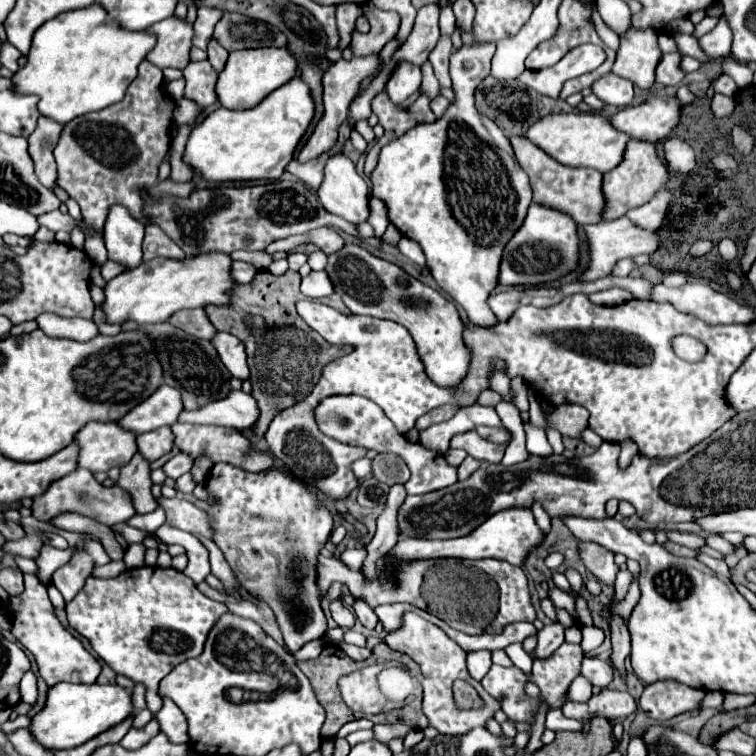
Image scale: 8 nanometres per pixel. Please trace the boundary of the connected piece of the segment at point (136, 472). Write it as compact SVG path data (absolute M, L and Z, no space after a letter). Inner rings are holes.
M136 453L132 457L132 461L120 469L118 485L130 493L136 513L144 515L158 507L156 499L150 493L150 487L152 487L150 465L148 465L148 461L144 461L144 457L140 457L140 453Z

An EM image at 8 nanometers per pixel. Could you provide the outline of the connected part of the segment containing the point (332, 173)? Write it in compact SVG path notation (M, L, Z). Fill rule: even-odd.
M336 155L328 159L326 177L318 189L320 203L326 211L344 217L350 223L366 223L370 209L368 209L368 185L356 173L354 163L344 155Z

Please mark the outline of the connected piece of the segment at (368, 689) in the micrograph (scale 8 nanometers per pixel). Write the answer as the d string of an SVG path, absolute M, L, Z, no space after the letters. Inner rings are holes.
M396 662L373 665L354 671L340 679L340 693L344 703L362 713L380 713L382 706L391 706L379 689L377 675L383 669L401 666Z

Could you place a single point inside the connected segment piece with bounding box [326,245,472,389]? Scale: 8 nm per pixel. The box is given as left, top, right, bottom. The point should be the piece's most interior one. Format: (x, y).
(370, 286)

